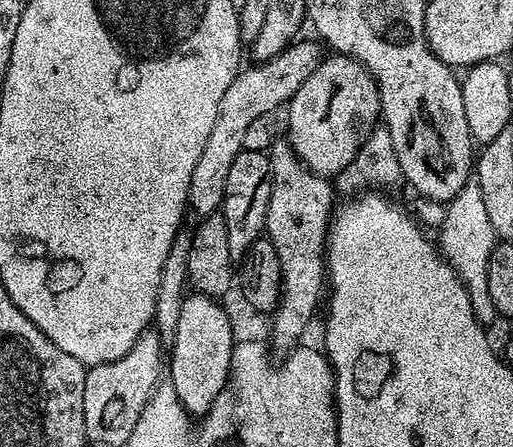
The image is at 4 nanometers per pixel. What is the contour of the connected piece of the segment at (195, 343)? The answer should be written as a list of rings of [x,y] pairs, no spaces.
[[[186,295],[179,311],[178,328],[171,341],[173,357],[167,360],[168,383],[173,385],[186,412],[205,414],[213,407],[229,381],[233,346],[231,325],[220,303],[212,296]]]

